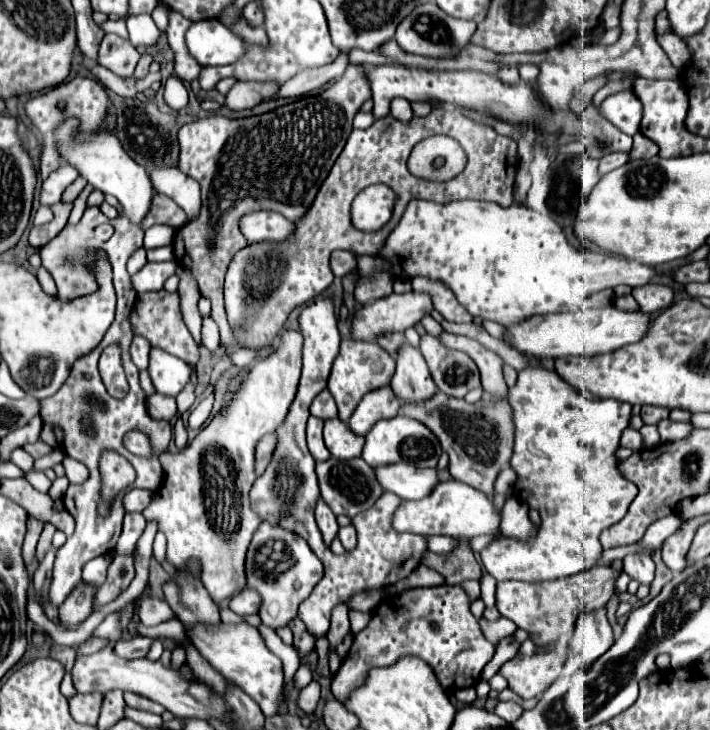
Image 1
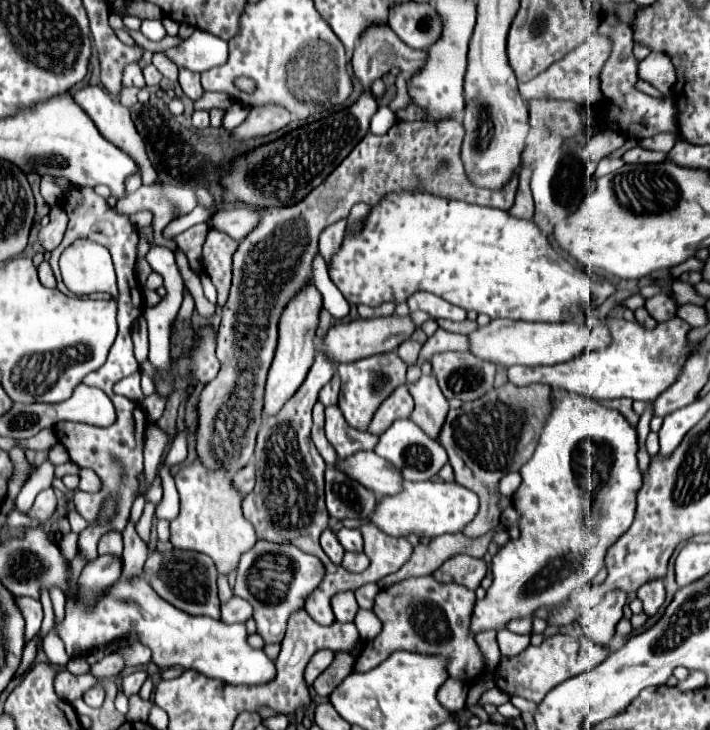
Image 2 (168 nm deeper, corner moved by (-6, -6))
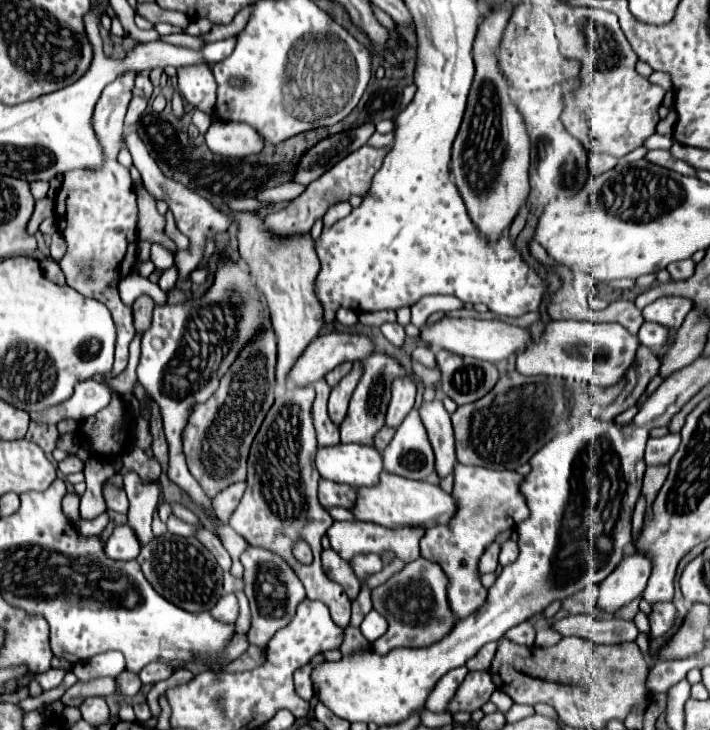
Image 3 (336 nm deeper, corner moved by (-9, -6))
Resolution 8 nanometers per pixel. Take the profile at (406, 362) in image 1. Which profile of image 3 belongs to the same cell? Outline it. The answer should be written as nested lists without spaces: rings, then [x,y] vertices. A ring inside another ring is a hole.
[[[434,399],[430,403],[422,403],[420,407],[422,423],[428,431],[434,455],[436,455],[436,475],[444,479],[452,473],[456,463],[456,451],[454,451],[454,431],[450,423],[450,415],[444,409],[440,399]]]

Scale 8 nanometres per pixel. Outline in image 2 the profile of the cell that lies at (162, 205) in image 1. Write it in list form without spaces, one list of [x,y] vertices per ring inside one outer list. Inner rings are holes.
[[[199,223],[199,225],[195,225],[195,227],[183,231],[181,235],[175,237],[179,249],[187,255],[189,265],[193,265],[197,271],[201,271],[201,267],[199,267],[199,257],[201,257],[201,245],[203,245],[203,241],[205,241],[207,231],[209,231],[209,227],[205,227],[203,223]]]

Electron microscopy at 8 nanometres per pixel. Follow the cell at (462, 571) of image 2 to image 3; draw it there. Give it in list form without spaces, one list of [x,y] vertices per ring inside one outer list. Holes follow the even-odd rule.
[[[492,543],[484,555],[480,557],[480,573],[490,573],[490,571],[496,571],[498,567],[498,553],[500,553],[500,543]]]

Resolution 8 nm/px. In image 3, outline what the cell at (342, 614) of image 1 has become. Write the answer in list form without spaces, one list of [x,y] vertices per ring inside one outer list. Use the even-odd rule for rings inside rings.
[[[332,549],[322,551],[322,569],[334,583],[340,583],[344,587],[344,591],[348,593],[350,599],[354,599],[360,593],[360,581],[356,577],[354,569],[342,557],[336,557],[336,553],[332,553]]]

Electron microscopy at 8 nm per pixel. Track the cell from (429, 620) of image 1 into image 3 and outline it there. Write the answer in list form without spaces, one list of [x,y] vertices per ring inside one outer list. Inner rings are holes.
[[[418,557],[412,563],[406,563],[402,571],[394,573],[386,583],[372,589],[372,609],[388,621],[388,631],[372,643],[372,649],[380,655],[386,655],[396,647],[426,647],[450,633],[456,621],[446,597],[448,579],[444,571],[432,561]]]

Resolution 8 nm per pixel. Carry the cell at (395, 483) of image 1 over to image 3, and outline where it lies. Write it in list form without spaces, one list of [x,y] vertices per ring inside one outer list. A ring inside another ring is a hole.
[[[338,443],[332,447],[318,447],[316,469],[322,479],[346,483],[352,487],[376,485],[382,467],[382,455],[366,445]]]

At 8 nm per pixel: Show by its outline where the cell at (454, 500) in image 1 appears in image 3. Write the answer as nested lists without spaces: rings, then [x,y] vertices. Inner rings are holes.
[[[388,471],[380,473],[380,481],[372,487],[360,487],[356,489],[356,501],[350,507],[350,513],[358,521],[372,521],[378,525],[384,525],[388,529],[396,527],[432,527],[438,523],[448,521],[452,513],[456,511],[454,497],[450,493],[444,493],[438,485],[430,485],[426,481],[412,481],[404,479],[400,475],[392,475]]]

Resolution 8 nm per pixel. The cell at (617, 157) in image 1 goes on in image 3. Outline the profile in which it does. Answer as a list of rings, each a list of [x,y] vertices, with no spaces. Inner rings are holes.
[[[590,155],[590,173],[600,175],[600,173],[612,169],[616,163],[618,163],[618,159],[612,155]]]

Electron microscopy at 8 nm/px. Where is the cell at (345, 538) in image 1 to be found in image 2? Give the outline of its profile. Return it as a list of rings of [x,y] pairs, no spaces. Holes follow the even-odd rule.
[[[343,527],[339,533],[337,533],[341,545],[345,551],[353,551],[353,553],[361,553],[363,551],[363,537],[361,537],[361,531],[359,529],[347,529]]]

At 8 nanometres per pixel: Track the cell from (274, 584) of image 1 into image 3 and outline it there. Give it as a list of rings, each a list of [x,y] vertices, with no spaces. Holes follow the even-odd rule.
[[[248,547],[240,555],[240,561],[244,565],[244,581],[246,581],[244,593],[252,609],[252,623],[246,637],[250,645],[256,645],[262,649],[278,629],[286,627],[292,621],[292,617],[296,615],[298,603],[306,599],[306,593],[304,593],[304,585],[300,585],[300,579],[292,573],[292,569],[288,569],[288,565],[280,561],[280,557],[276,557],[274,553],[268,553],[268,549]]]

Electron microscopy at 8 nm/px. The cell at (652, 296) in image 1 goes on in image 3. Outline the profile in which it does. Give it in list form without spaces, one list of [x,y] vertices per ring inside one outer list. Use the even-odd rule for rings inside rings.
[[[660,297],[654,303],[650,303],[642,313],[644,319],[650,323],[658,323],[668,329],[678,329],[684,323],[690,309],[692,301],[684,297]]]

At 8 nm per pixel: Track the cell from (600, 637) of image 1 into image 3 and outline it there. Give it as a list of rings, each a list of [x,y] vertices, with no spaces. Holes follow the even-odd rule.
[[[632,553],[614,569],[614,573],[600,583],[600,609],[614,613],[618,607],[630,603],[646,589],[652,573],[652,559],[644,553]]]

